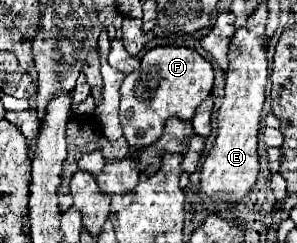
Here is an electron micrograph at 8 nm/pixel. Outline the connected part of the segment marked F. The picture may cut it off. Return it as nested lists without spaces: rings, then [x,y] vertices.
[[[157,45],[149,49],[141,67],[129,73],[121,85],[121,125],[127,143],[133,145],[151,145],[161,137],[165,121],[177,115],[183,121],[191,121],[195,109],[205,101],[213,89],[213,67],[211,63],[189,47],[171,47]]]

